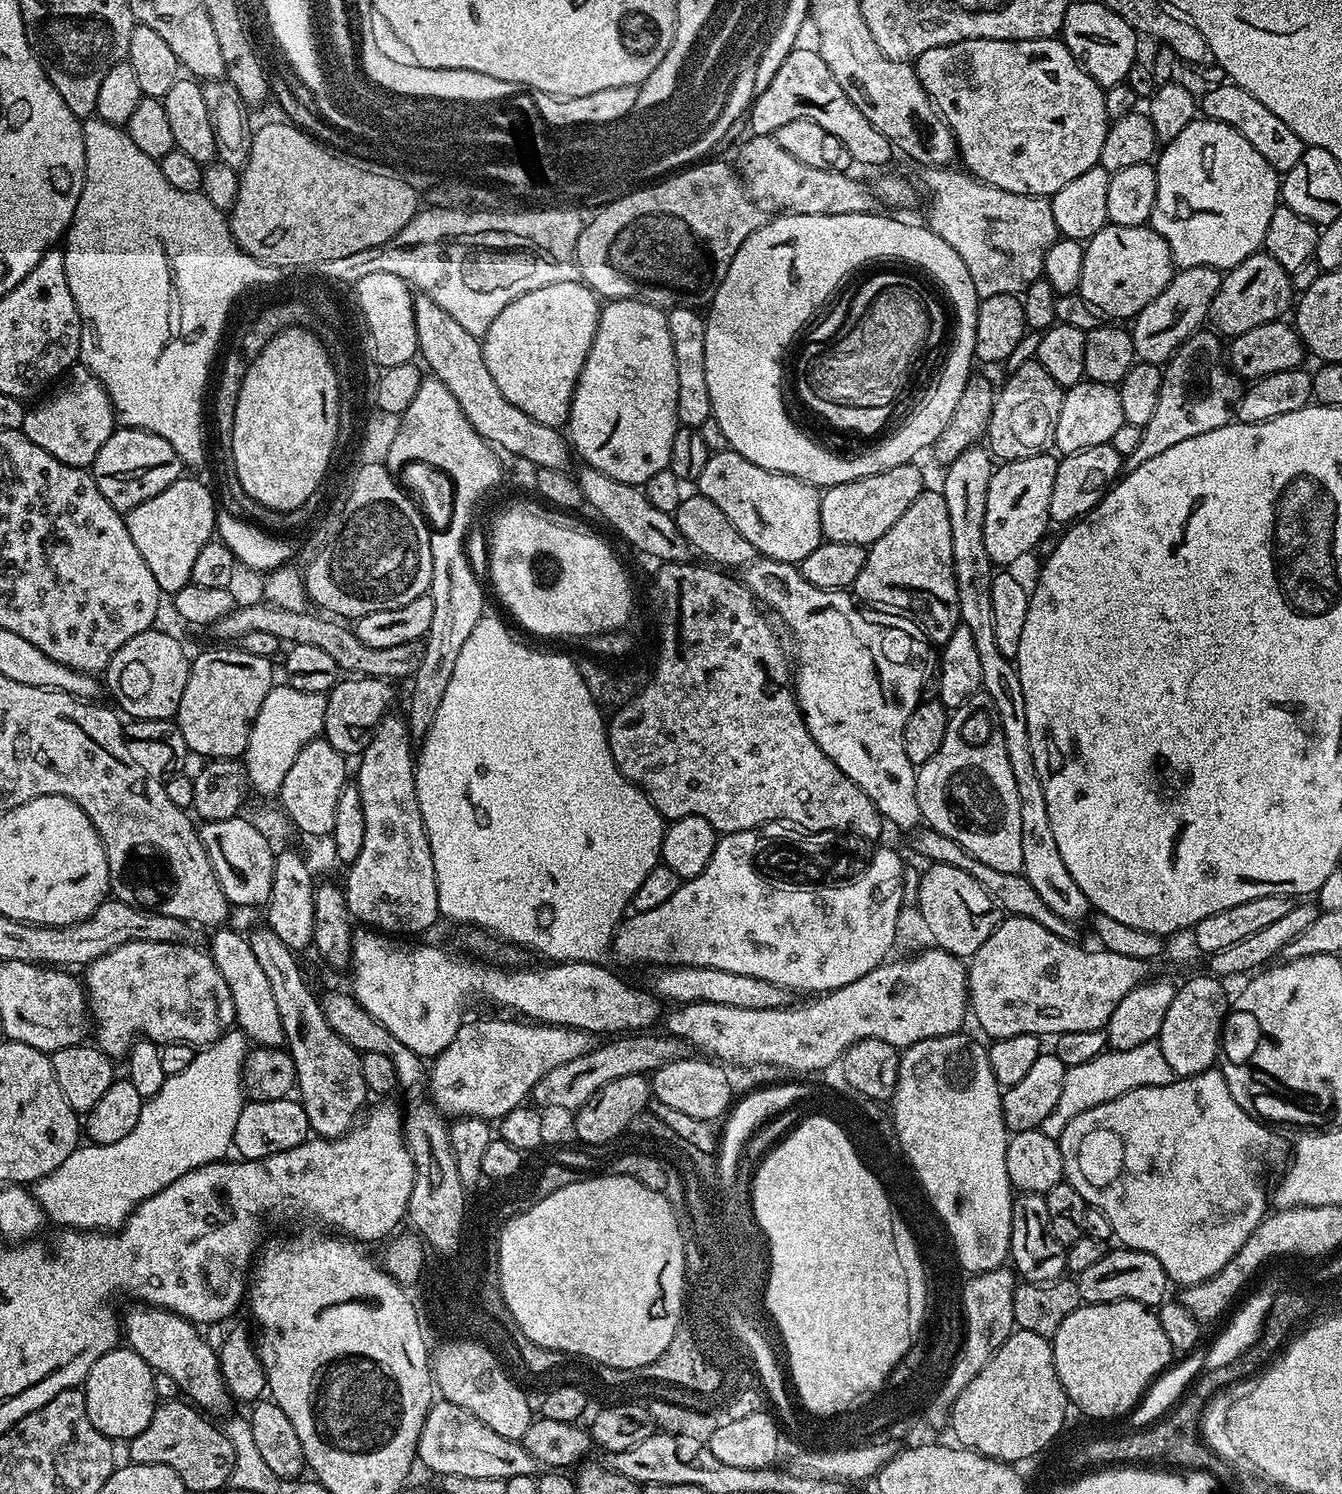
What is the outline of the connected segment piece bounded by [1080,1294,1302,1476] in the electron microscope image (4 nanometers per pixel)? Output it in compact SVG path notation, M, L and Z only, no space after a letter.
M1290 1294L1280 1296L1280 1298L1276 1300L1276 1304L1274 1304L1272 1314L1270 1314L1267 1335L1264 1335L1264 1339L1259 1347L1254 1348L1250 1354L1244 1356L1244 1358L1238 1360L1238 1362L1226 1366L1224 1370L1216 1370L1212 1372L1212 1374L1204 1376L1204 1378L1188 1392L1188 1396L1182 1400L1180 1408L1176 1408L1174 1414L1172 1414L1166 1422L1162 1422L1160 1426L1156 1426L1154 1430L1150 1430L1146 1436L1140 1434L1140 1436L1134 1436L1134 1438L1130 1438L1130 1440L1128 1440L1128 1438L1122 1438L1122 1440L1118 1440L1118 1442L1114 1442L1114 1444L1112 1444L1112 1440L1110 1440L1110 1442L1092 1444L1092 1446L1088 1446L1088 1448L1082 1452L1080 1460L1086 1460L1086 1462L1092 1464L1093 1462L1099 1462L1101 1466L1112 1466L1115 1464L1150 1464L1153 1458L1160 1458L1160 1466L1179 1468L1187 1471L1208 1472L1213 1476L1222 1476L1225 1472L1225 1466L1223 1466L1220 1457L1213 1453L1204 1441L1196 1444L1196 1440L1194 1440L1194 1418L1196 1418L1196 1414L1198 1414L1198 1408L1200 1408L1200 1404L1204 1402L1204 1398L1208 1396L1210 1390L1216 1390L1218 1384L1222 1384L1222 1382L1226 1382L1226 1380L1232 1380L1232 1378L1236 1378L1236 1376L1240 1376L1240 1374L1252 1370L1252 1366L1254 1366L1258 1360L1262 1360L1262 1348L1272 1348L1272 1346L1276 1346L1276 1342L1280 1340L1284 1328L1290 1324L1290 1320L1294 1320L1294 1318L1300 1314L1300 1310L1302 1310L1300 1306L1302 1306L1302 1300L1298 1300L1296 1296L1290 1296Z

